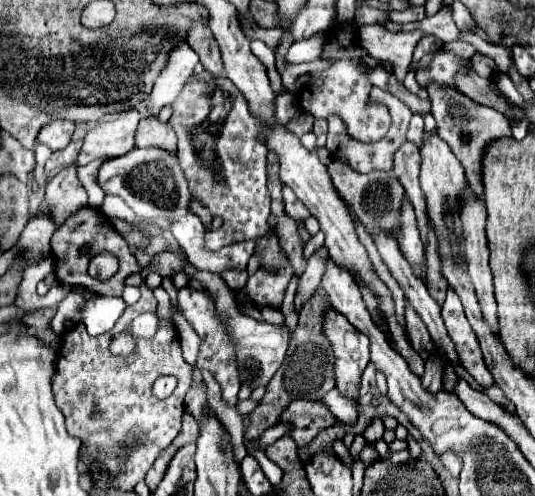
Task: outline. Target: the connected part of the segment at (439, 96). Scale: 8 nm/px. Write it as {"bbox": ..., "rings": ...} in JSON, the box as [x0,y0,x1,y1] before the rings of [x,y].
{"bbox":[428,84,510,198],"rings":[[[428,84],[428,98],[432,102],[432,114],[438,124],[440,138],[456,152],[456,158],[462,162],[466,170],[466,180],[472,186],[472,190],[482,198],[482,184],[480,184],[480,148],[488,144],[488,140],[494,140],[494,136],[510,136],[510,122],[504,114],[498,110],[484,106],[470,96],[462,94],[456,88],[446,88],[440,84]]]}

